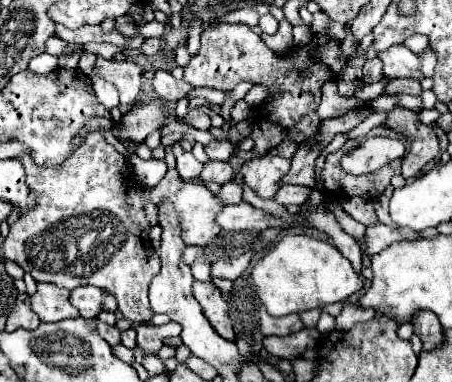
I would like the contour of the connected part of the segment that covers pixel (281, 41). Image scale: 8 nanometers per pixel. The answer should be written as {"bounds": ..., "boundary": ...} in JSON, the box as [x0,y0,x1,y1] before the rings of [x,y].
{"bounds":[261,18,293,54],"boundary":[[[283,18],[279,22],[279,30],[273,36],[265,36],[261,34],[261,40],[275,52],[275,54],[283,54],[287,48],[293,46],[293,36],[291,36],[291,24]]]}

